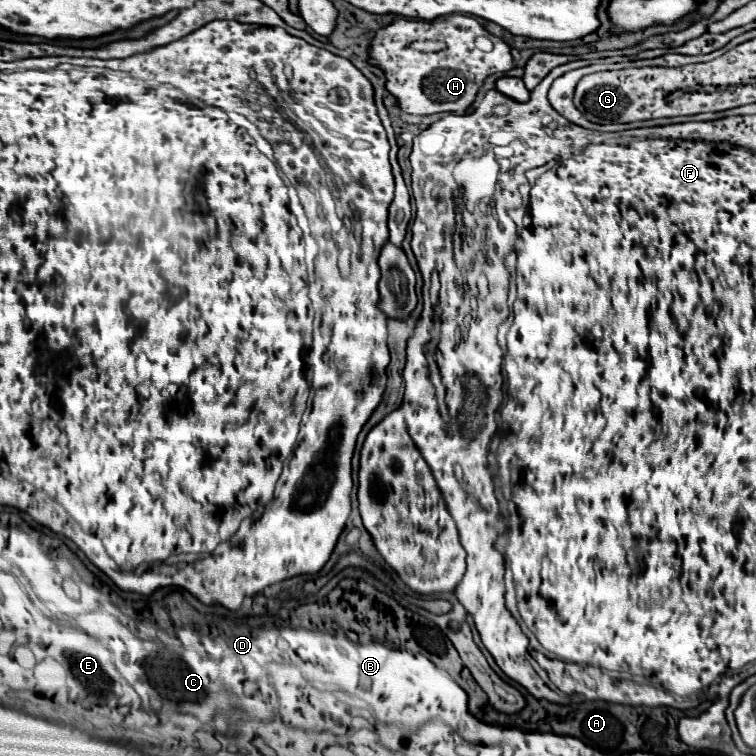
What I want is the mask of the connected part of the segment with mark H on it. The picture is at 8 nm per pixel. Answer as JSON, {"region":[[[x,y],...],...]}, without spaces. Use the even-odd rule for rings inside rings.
{"region":[[[451,14],[450,17],[442,17],[433,21],[412,21],[412,19],[394,19],[390,25],[378,29],[372,37],[370,37],[370,47],[368,47],[368,63],[382,69],[384,77],[386,77],[386,89],[390,91],[390,95],[396,97],[398,107],[410,115],[434,115],[434,113],[464,113],[476,99],[478,89],[482,87],[484,79],[488,75],[494,73],[506,73],[514,67],[514,59],[510,55],[510,47],[502,41],[492,37],[474,16],[466,14]],[[478,35],[486,35],[492,39],[494,49],[490,53],[484,53],[480,49],[476,49],[474,39]],[[438,37],[438,41],[446,43],[446,49],[440,53],[420,53],[410,49],[410,45],[414,41],[424,41],[424,39],[434,39]]]}

